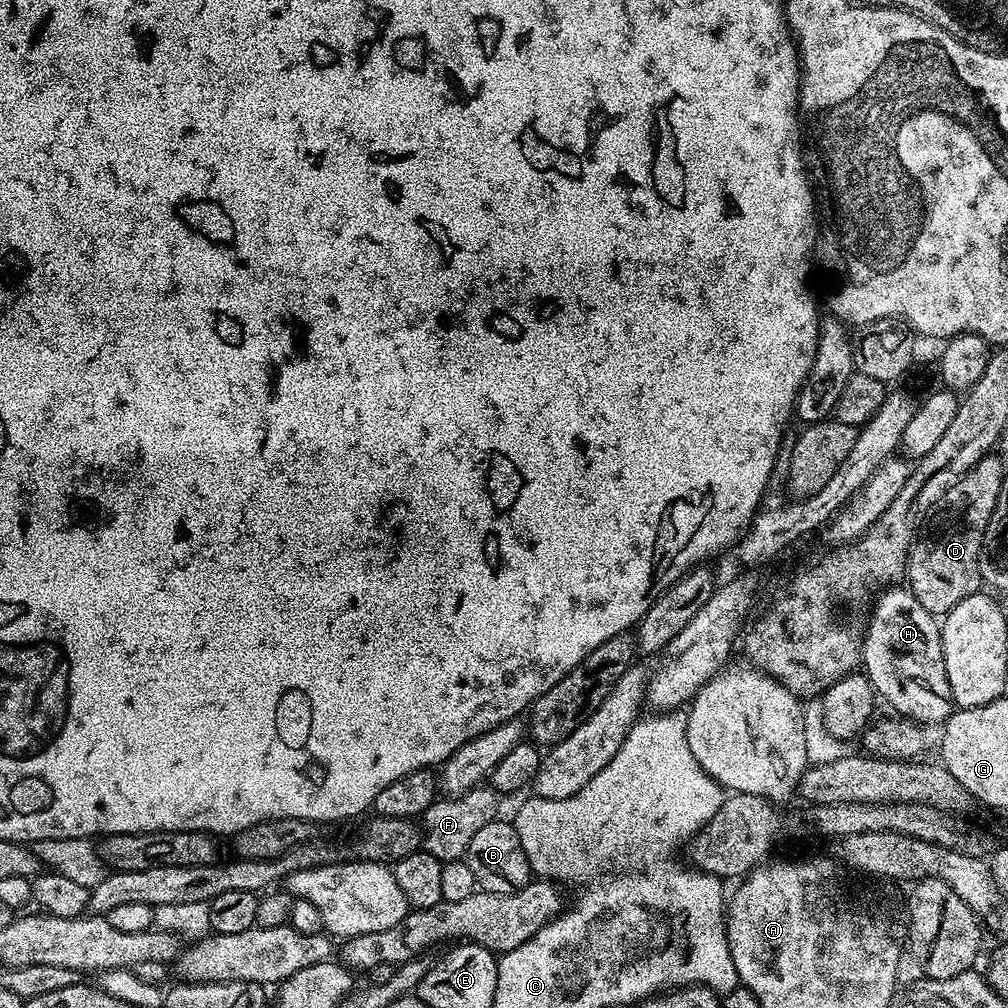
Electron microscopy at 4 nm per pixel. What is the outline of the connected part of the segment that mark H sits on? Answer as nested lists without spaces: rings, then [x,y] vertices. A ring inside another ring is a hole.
[[[892,586],[887,590],[879,593],[880,601],[876,604],[876,613],[872,616],[872,621],[867,621],[866,635],[864,638],[864,647],[862,649],[862,668],[869,680],[872,682],[872,687],[876,690],[876,695],[881,701],[884,700],[893,708],[895,715],[900,718],[907,718],[921,726],[927,724],[936,724],[936,726],[943,725],[944,721],[952,715],[954,705],[952,702],[952,695],[950,694],[950,684],[946,678],[946,670],[944,669],[944,659],[942,658],[942,644],[940,642],[940,624],[937,617],[931,616],[924,607],[917,600],[912,597],[911,591],[904,586]]]

